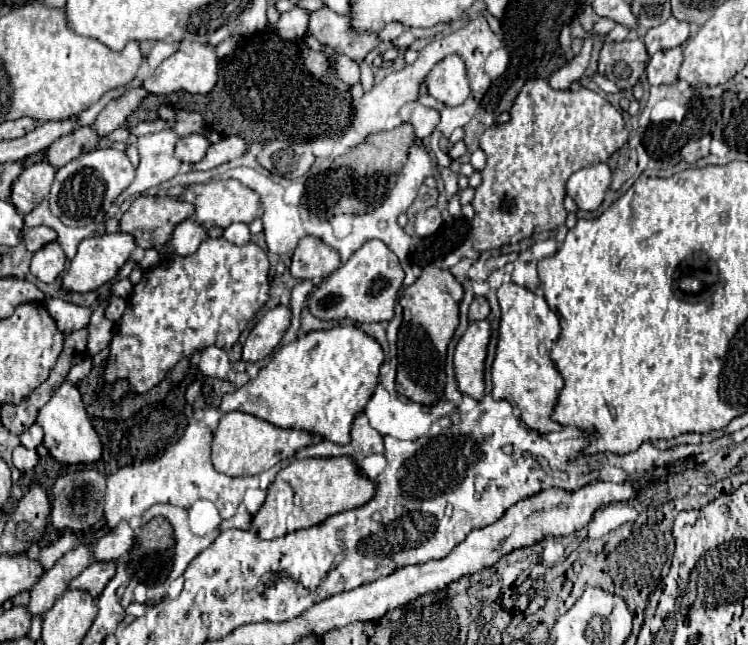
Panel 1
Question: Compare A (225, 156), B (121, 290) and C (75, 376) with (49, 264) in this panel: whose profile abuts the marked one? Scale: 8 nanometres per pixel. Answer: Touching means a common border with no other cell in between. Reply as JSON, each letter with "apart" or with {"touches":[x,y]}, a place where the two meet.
{"A":"apart","B":"apart","C":"apart"}

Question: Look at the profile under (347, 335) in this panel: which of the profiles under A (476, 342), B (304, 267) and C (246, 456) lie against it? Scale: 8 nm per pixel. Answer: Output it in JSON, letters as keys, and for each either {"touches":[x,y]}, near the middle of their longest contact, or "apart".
{"A":"apart","B":"apart","C":{"touches":[271,423]}}

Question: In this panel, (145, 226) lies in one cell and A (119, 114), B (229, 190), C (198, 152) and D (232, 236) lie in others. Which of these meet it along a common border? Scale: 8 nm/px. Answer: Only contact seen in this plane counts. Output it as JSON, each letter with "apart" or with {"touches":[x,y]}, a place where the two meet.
{"A":"apart","B":{"touches":[189,203]},"C":"apart","D":"apart"}

